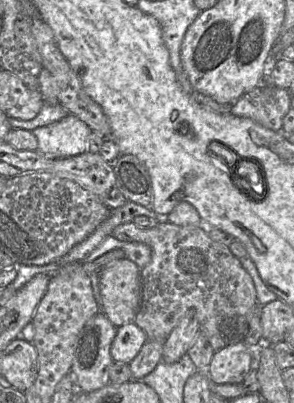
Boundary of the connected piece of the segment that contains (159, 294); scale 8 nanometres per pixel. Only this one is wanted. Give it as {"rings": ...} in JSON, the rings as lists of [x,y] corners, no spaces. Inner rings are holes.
{"rings":[[[160,220],[152,228],[141,229],[130,222],[116,226],[112,235],[120,241],[144,243],[151,248],[151,260],[141,270],[141,305],[134,321],[149,340],[165,342],[187,311],[195,310],[200,334],[205,336],[215,352],[244,342],[248,313],[262,306],[258,304],[253,280],[242,267],[241,261],[231,253],[229,247],[210,239],[207,226],[180,226]]]}

